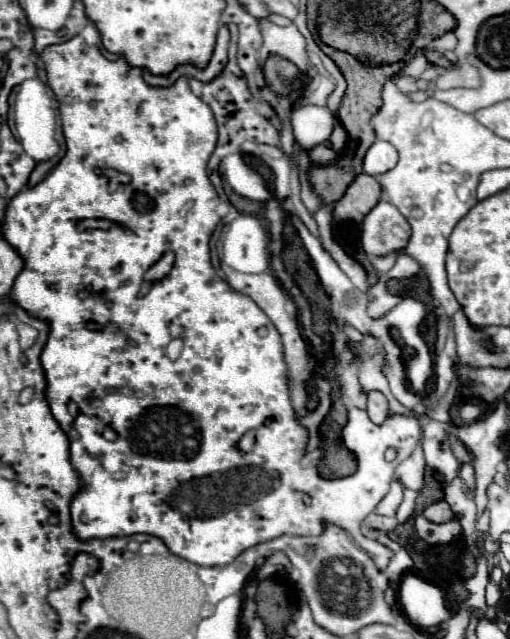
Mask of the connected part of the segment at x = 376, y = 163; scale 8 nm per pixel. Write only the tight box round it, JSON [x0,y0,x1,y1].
[363,141,397,177]

